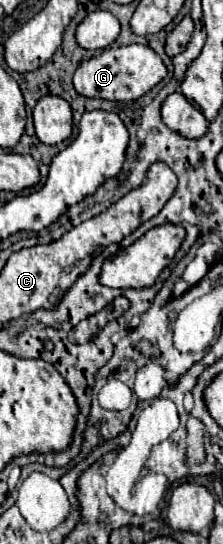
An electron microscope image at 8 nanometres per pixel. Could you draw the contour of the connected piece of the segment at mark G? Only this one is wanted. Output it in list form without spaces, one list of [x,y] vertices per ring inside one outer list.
[[[130,44],[120,48],[106,48],[98,56],[82,62],[74,72],[74,88],[88,98],[104,98],[114,102],[136,100],[156,86],[166,76],[166,66],[160,56],[144,44]]]

